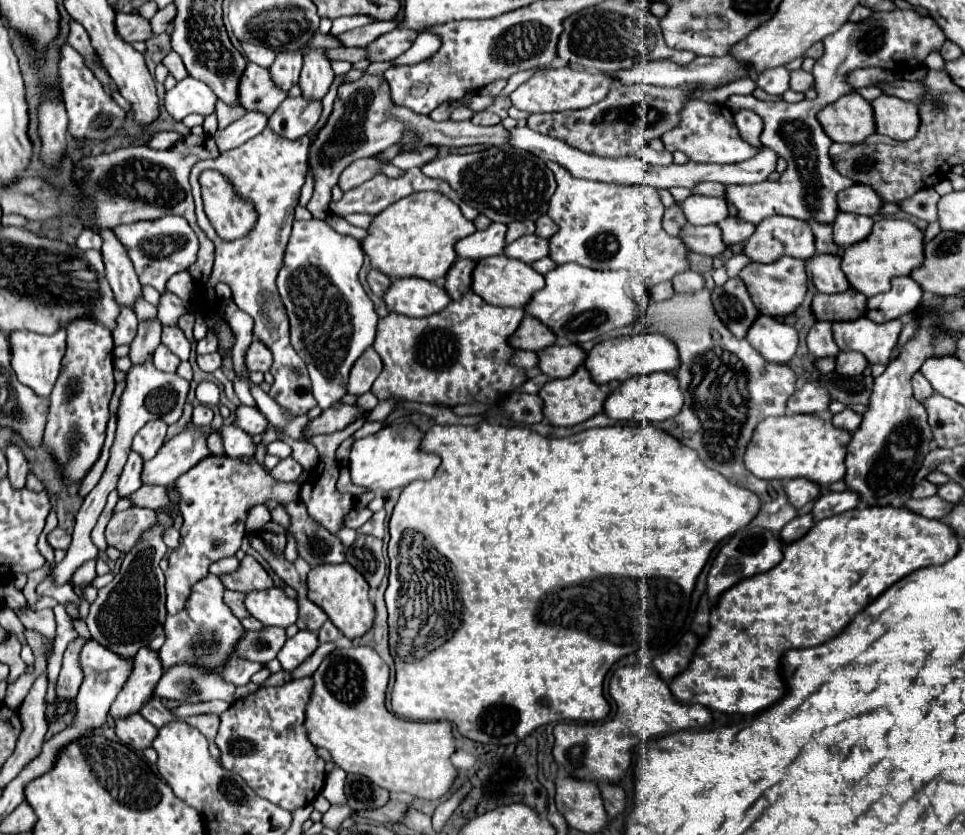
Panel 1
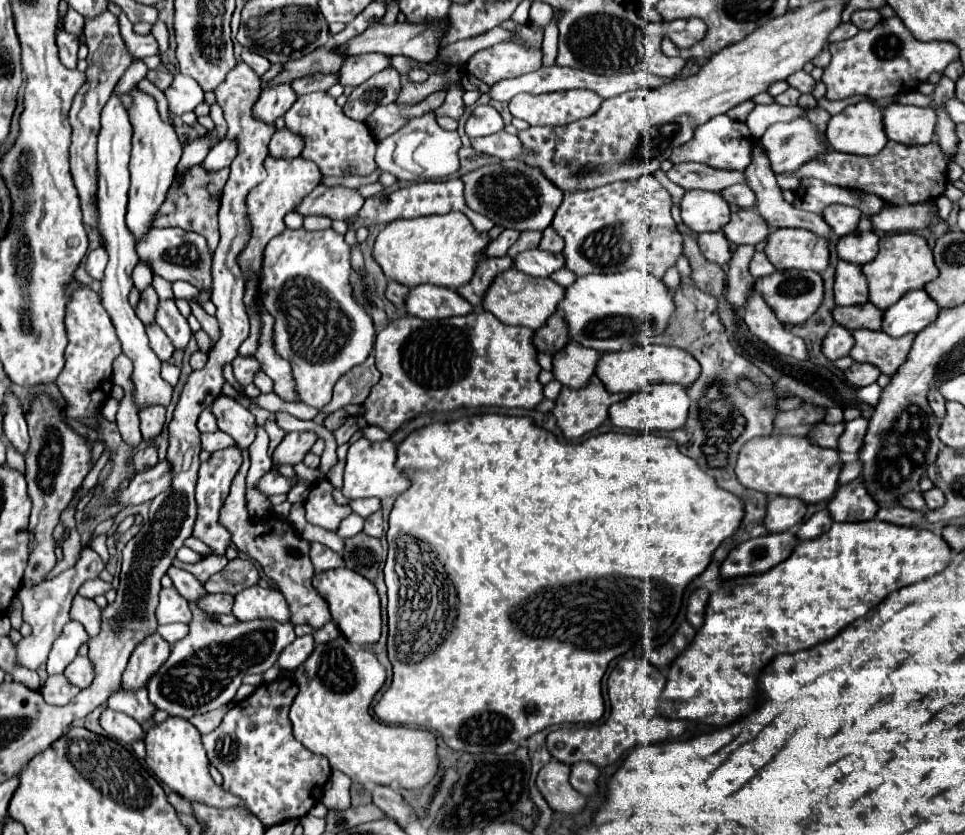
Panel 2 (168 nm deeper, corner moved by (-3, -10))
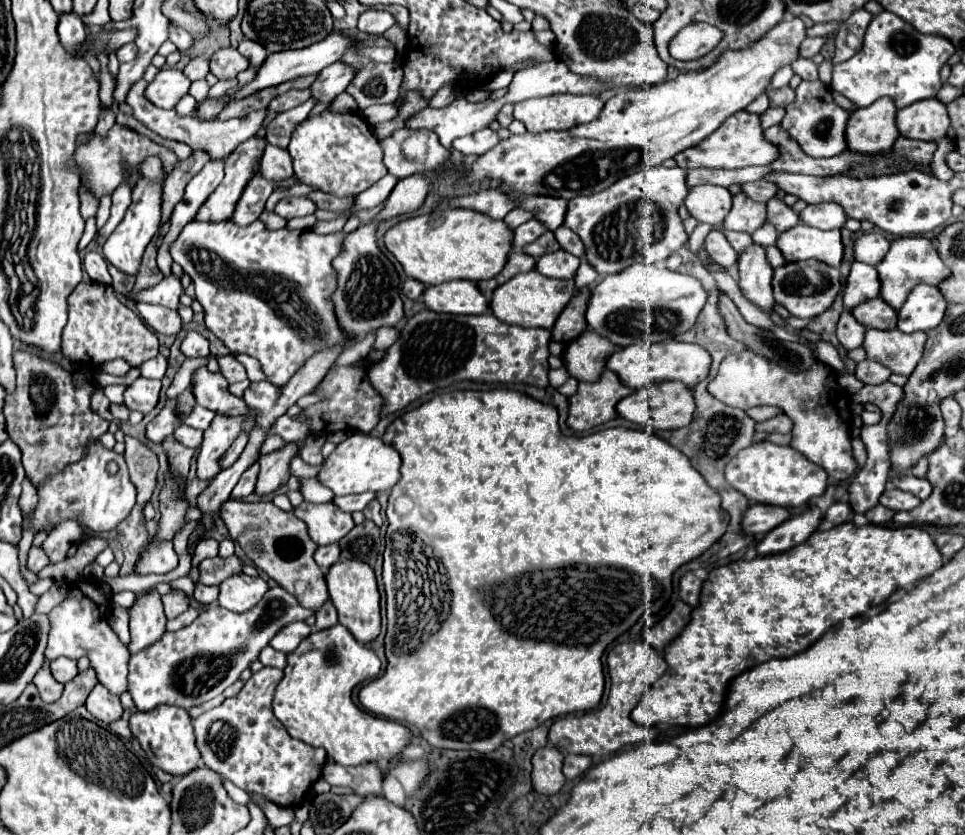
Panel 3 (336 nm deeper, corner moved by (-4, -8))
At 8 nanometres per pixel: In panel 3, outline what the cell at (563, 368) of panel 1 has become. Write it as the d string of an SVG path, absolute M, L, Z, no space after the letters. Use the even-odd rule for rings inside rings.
M586 329L586 333L566 345L562 359L570 377L578 381L598 381L610 353L614 353L614 343L606 341L600 333Z

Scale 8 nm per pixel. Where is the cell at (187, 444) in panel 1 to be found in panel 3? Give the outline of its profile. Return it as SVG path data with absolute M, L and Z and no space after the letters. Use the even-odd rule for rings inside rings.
M100 439L90 441L84 447L82 461L76 461L76 463L68 465L66 469L46 477L46 481L40 483L36 493L38 493L38 505L36 505L32 517L24 517L24 521L22 521L22 529L30 529L34 533L40 533L40 531L50 533L58 523L62 523L66 519L74 519L82 527L92 529L96 533L110 531L130 515L130 511L136 503L136 487L130 481L124 457L118 455L114 449L106 449L100 443ZM108 461L118 463L116 475L108 475L108 471L106 471Z

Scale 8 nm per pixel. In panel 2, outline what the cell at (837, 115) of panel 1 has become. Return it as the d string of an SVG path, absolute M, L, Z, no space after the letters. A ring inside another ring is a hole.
M869 101L847 105L839 115L831 117L827 139L837 152L877 155L887 143L881 109Z

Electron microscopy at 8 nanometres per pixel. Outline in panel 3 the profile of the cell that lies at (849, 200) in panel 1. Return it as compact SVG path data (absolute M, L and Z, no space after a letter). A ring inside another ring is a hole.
M818 203L818 205L808 205L800 213L800 223L808 227L818 227L818 229L842 229L846 221L844 209L834 203Z

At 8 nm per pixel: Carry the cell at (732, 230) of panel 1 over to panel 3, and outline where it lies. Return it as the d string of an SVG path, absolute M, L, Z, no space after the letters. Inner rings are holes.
M744 193L734 195L732 201L732 209L724 221L726 229L754 233L766 221L766 203L758 203L750 197L744 197Z

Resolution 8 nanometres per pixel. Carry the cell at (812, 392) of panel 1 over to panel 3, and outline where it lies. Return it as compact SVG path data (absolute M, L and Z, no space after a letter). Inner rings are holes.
M780 413L780 415L764 421L764 423L756 423L756 431L764 431L764 433L774 433L774 431L790 433L792 431L792 421L784 413Z

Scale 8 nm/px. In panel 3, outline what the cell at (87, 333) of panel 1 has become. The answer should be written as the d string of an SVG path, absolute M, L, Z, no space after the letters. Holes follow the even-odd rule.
M80 283L68 297L68 323L62 333L62 355L92 365L112 361L116 357L126 359L132 367L138 367L146 359L158 355L158 337L150 327L120 299L110 285Z

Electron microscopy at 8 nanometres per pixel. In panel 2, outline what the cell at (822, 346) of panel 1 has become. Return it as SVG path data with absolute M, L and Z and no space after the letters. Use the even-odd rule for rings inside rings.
M833 325L829 329L829 333L825 335L825 339L823 339L821 351L823 351L823 355L829 361L835 361L835 359L841 359L841 357L849 355L851 347L853 347L851 331L845 329L845 327L841 327L841 325Z

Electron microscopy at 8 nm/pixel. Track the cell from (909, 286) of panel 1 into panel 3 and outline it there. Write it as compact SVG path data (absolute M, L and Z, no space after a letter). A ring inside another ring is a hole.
M918 285L898 311L898 329L904 333L930 331L944 319L946 307L948 303L938 287Z

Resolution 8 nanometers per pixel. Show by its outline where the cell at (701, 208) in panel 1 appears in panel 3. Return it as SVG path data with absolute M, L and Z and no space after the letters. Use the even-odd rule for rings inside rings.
M698 185L688 191L684 205L700 223L718 225L732 207L732 195L726 187L720 185Z

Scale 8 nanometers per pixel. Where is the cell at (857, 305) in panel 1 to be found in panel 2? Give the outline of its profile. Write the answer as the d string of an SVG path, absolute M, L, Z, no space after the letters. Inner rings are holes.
M873 303L833 309L835 323L845 329L881 329L881 317L883 311L877 309Z

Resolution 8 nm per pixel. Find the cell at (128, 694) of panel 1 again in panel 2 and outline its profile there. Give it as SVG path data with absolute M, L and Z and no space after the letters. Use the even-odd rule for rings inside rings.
M159 633L139 643L123 673L123 687L127 691L137 691L137 687L145 687L149 677L153 677L153 671L157 671L157 667L165 663L165 659L169 657L169 651L171 651L171 645L163 641Z

